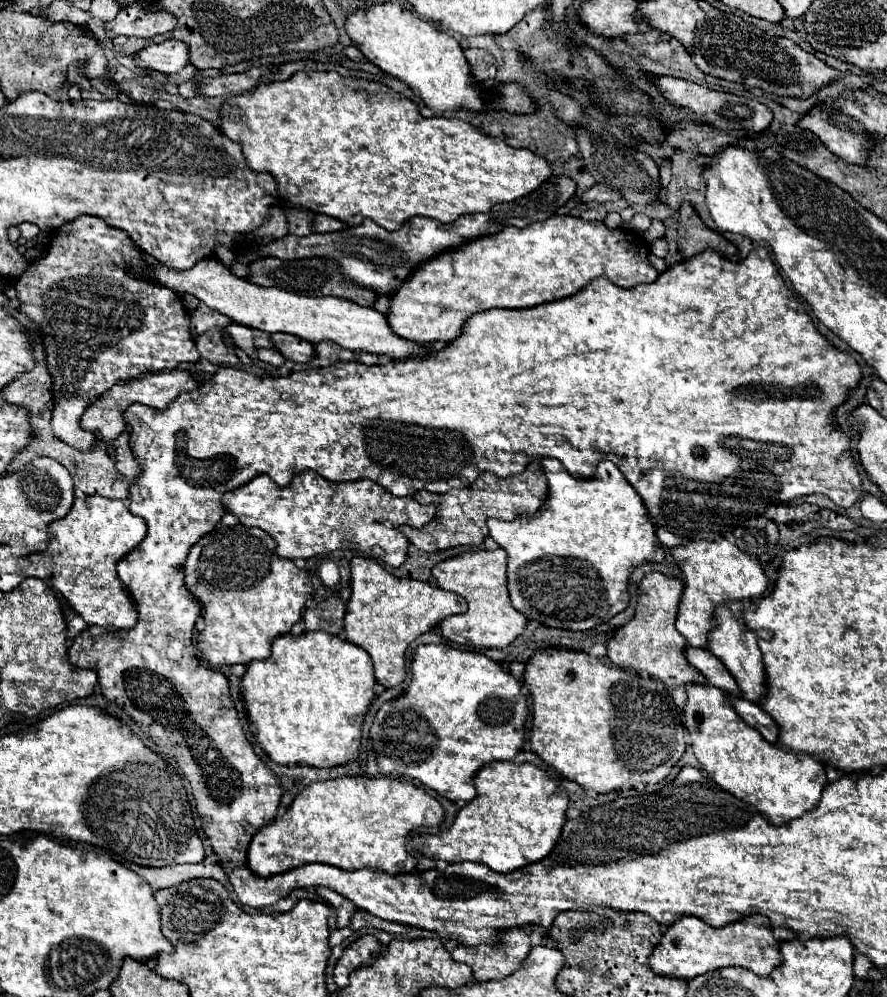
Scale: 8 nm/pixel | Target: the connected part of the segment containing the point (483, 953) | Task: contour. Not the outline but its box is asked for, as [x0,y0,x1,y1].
[452,925,534,981]

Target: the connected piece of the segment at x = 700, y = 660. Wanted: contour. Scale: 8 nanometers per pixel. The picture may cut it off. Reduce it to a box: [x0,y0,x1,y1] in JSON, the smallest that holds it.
[684,645,740,695]

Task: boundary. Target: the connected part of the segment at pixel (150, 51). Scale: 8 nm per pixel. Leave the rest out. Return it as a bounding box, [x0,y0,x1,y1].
[136,41,190,73]

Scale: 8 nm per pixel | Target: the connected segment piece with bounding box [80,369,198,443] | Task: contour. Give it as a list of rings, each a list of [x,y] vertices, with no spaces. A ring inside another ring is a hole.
[[[170,369],[170,371],[158,371],[158,373],[146,373],[138,379],[130,379],[130,381],[122,381],[118,385],[114,385],[112,389],[108,389],[104,395],[100,395],[90,409],[84,411],[82,419],[80,419],[80,427],[84,431],[90,431],[92,435],[96,435],[100,441],[114,441],[126,427],[126,423],[122,421],[122,411],[132,405],[132,403],[145,403],[148,407],[154,409],[166,409],[182,391],[190,391],[198,385],[198,381],[194,381],[186,371],[180,369]]]

